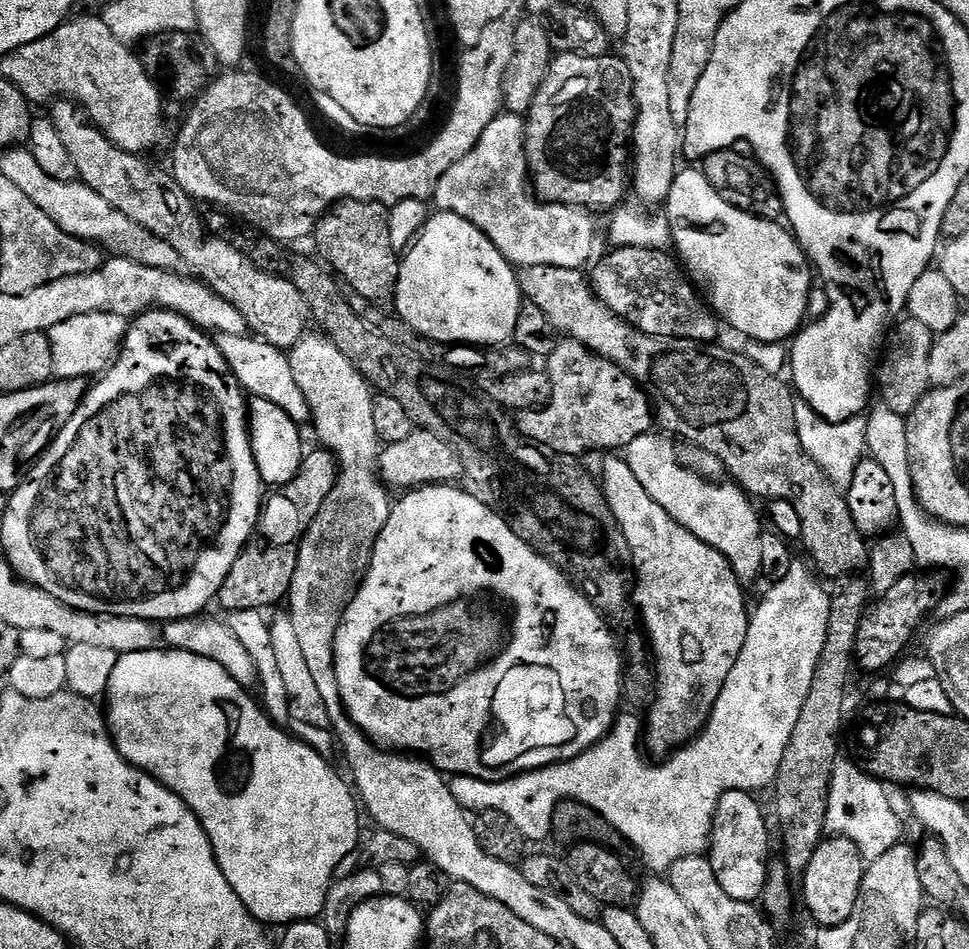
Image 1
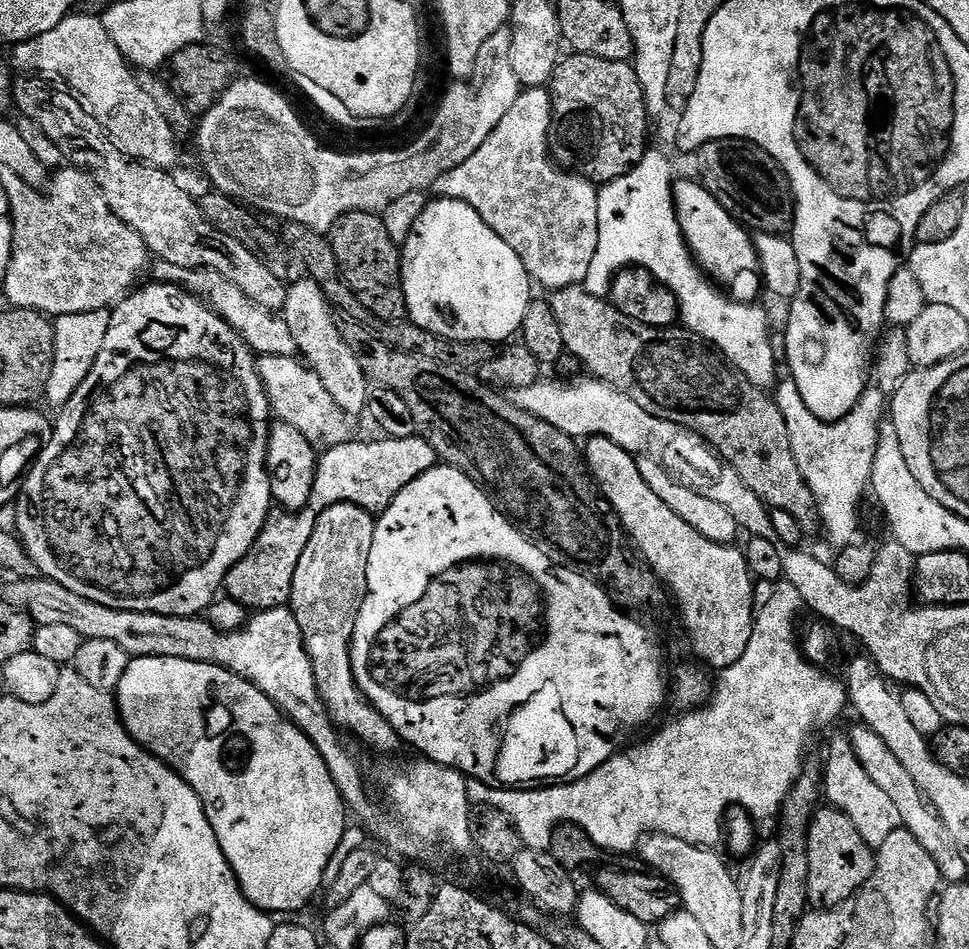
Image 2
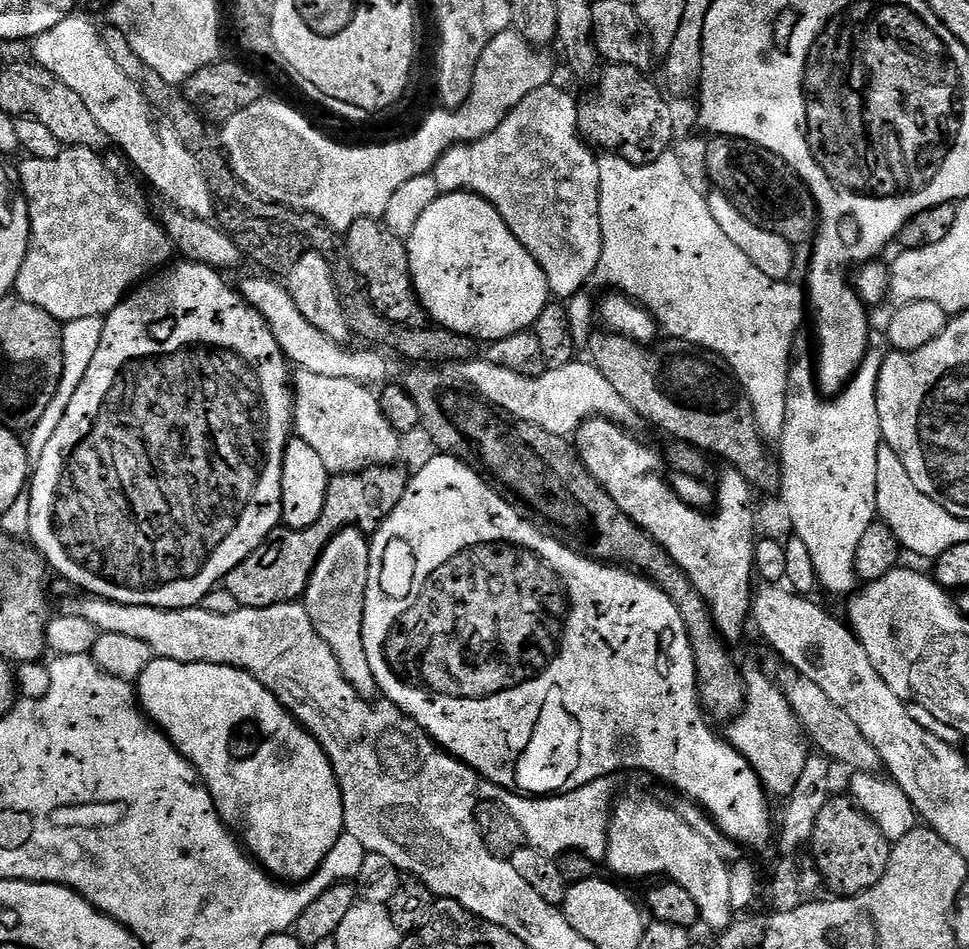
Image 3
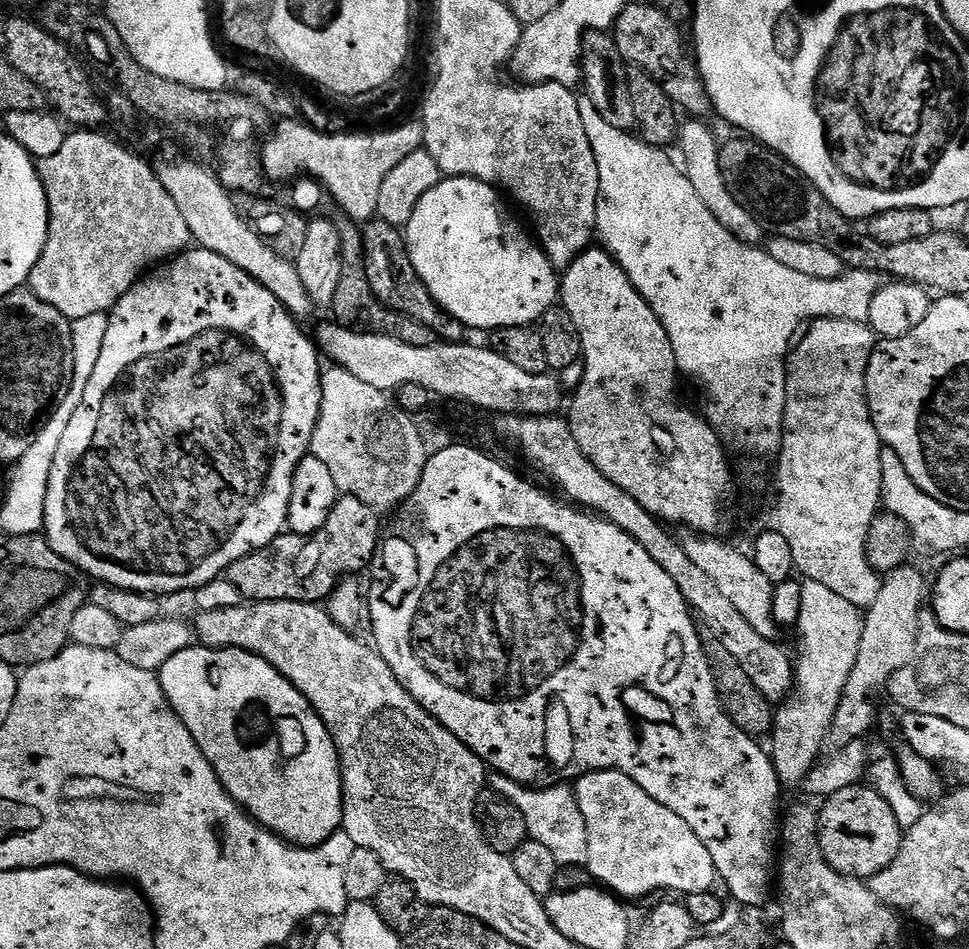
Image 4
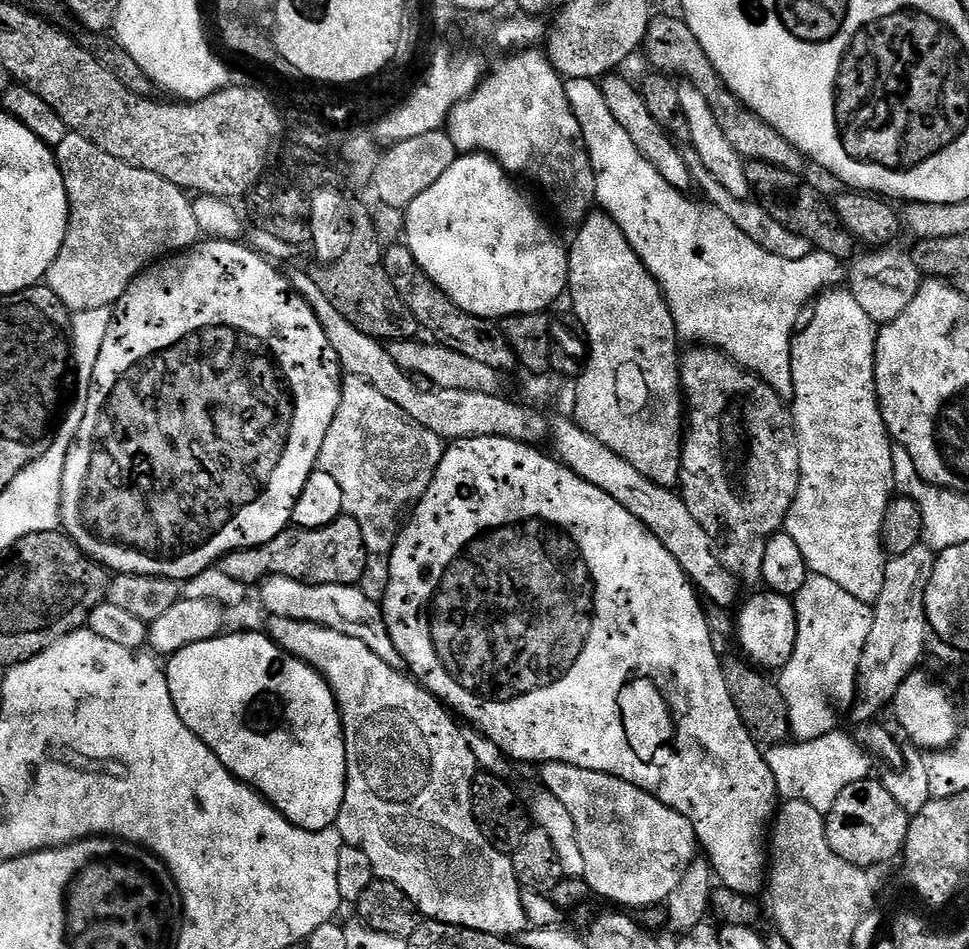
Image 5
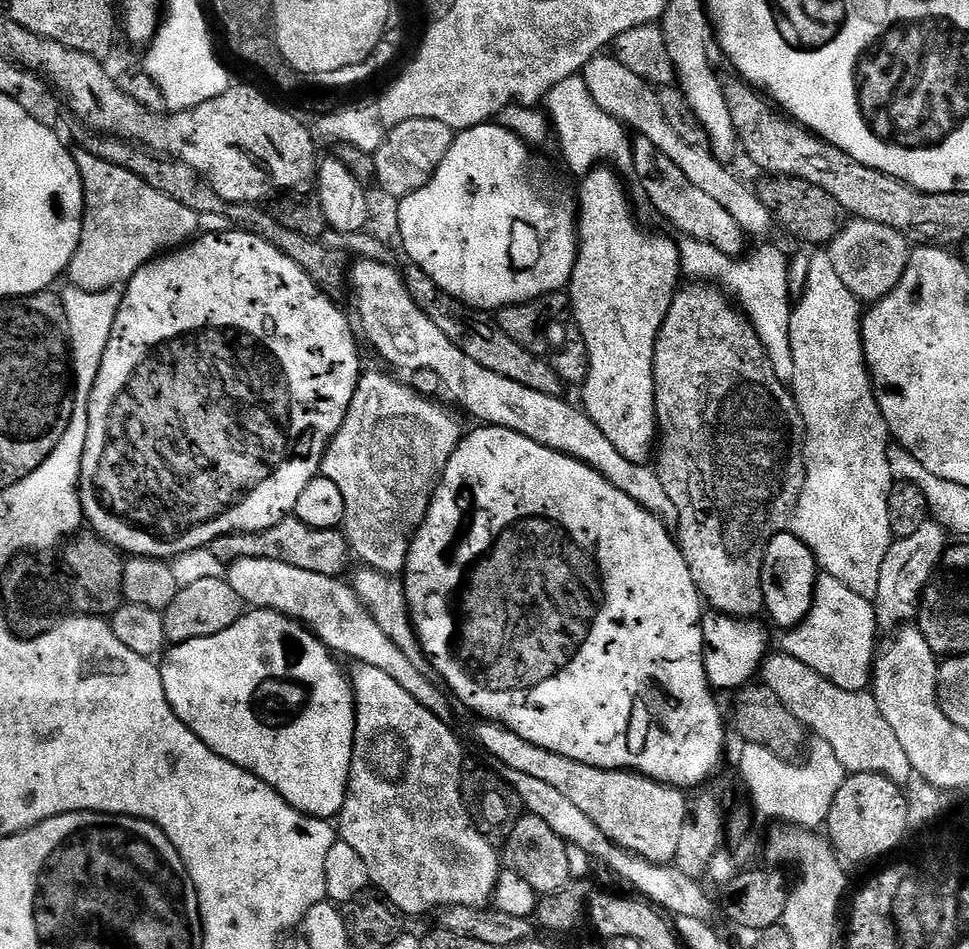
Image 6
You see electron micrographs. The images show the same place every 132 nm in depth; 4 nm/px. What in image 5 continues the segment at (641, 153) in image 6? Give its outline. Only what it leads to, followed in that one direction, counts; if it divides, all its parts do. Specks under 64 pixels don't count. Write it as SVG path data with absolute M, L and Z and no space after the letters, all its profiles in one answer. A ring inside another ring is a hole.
M609 74L603 77L600 84L602 94L606 98L606 106L610 106L610 114L614 114L614 119L622 125L622 130L626 130L626 134L630 134L630 142L634 142L634 146L638 146L638 150L652 163L654 170L658 170L658 174L662 174L662 178L666 178L666 182L670 182L670 186L674 186L679 192L687 193L688 187L691 189L694 181L684 161L684 152L676 149L679 147L669 136L667 130L658 122L654 122L639 87L635 83L632 85L626 77L620 75Z

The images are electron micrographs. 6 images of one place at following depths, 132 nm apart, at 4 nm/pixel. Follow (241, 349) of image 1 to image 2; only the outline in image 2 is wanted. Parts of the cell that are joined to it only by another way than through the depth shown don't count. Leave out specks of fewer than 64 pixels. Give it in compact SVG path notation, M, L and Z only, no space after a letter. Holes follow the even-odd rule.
M262 356L257 359L256 368L268 392L273 413L283 423L294 426L294 430L298 430L298 434L302 434L312 448L333 448L353 439L349 413L334 400L322 378L307 363L301 362L296 356Z

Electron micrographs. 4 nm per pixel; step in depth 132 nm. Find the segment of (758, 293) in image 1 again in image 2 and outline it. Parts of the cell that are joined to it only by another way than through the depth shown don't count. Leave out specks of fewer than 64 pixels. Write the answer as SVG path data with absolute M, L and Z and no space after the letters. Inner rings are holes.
M682 180L673 183L673 200L675 202L676 216L679 219L680 229L683 230L684 238L688 243L689 251L692 252L696 262L704 269L705 273L719 283L730 284L736 292L735 297L746 302L757 299L758 290L761 291L762 284L755 272L759 269L759 258L755 250L751 233L744 228L739 220L717 202L699 181Z

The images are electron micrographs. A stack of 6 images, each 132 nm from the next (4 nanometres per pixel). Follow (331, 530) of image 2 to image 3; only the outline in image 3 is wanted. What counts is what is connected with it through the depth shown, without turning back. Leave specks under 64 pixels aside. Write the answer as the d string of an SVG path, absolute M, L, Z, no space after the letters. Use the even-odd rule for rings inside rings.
M359 527L341 528L320 551L302 597L306 614L310 614L314 630L318 630L318 638L330 646L342 674L354 686L356 693L365 698L372 698L372 695L375 697L378 692L374 674L370 674L370 662L366 659L366 646L362 638L371 549L369 537Z

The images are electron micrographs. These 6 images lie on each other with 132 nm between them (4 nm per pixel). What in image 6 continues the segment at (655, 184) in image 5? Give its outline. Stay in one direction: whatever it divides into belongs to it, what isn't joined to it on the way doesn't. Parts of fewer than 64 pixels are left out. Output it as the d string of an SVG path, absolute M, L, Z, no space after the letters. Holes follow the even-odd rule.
M583 75L571 76L566 78L566 82L558 82L558 86L554 86L554 90L550 90L550 94L546 98L547 104L546 115L554 129L555 139L556 136L560 139L564 160L576 178L583 178L587 172L603 164L611 166L620 174L632 172L632 140L629 129L610 114L606 114L606 110L602 110L602 106L598 106L598 102L594 102L594 98L590 98L590 90L586 90ZM687 238L681 239L678 247L683 275L692 276L688 278L696 282L717 285L735 301L764 343L778 378L785 386L791 385L794 378L794 353L790 351L790 318L794 300L788 297L787 258L776 248L760 248L752 253L749 251L743 258L727 256L706 242Z

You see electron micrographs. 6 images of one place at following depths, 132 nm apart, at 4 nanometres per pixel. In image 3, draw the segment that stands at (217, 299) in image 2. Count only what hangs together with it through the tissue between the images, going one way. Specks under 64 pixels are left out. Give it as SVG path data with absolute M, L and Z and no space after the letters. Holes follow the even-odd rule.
M252 276L249 280L242 281L238 284L238 291L248 306L259 312L261 318L268 323L268 328L274 334L278 346L284 351L284 357L299 371L323 374L326 378L346 378L365 386L380 386L389 379L387 360L389 357L383 351L369 350L364 346L360 346L357 352L344 348L348 346L331 340L320 330L310 326L306 318L302 318L302 312L294 306L292 296L279 279L260 276Z

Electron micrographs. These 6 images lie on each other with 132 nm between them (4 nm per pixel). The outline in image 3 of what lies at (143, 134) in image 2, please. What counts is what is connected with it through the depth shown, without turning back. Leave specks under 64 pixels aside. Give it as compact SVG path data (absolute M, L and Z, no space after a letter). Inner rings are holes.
M80 15L68 16L31 41L31 59L50 70L50 74L70 86L70 90L86 102L86 110L90 110L94 122L108 135L109 141L113 145L120 144L125 158L172 203L169 205L189 216L211 217L214 197L190 150L176 139L167 123L152 124L154 109L144 97L144 91L114 62L102 32L87 20L87 15Z

